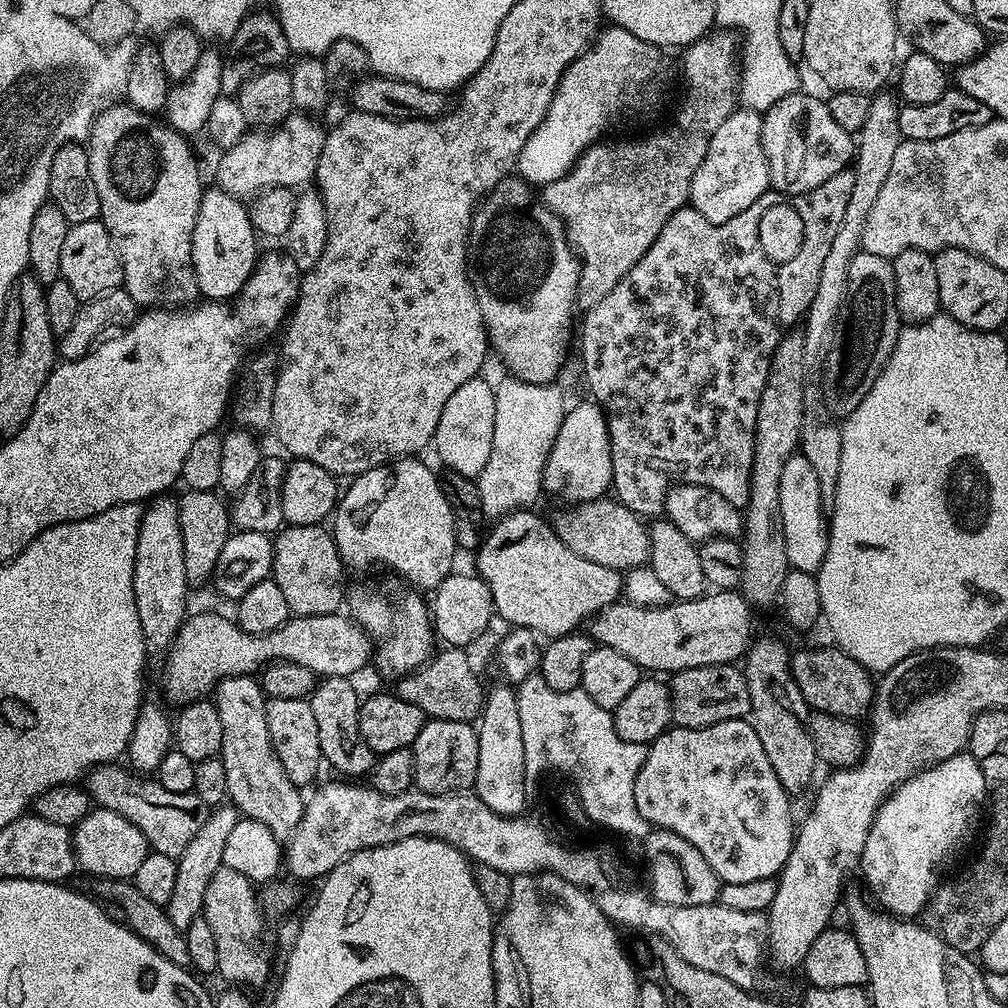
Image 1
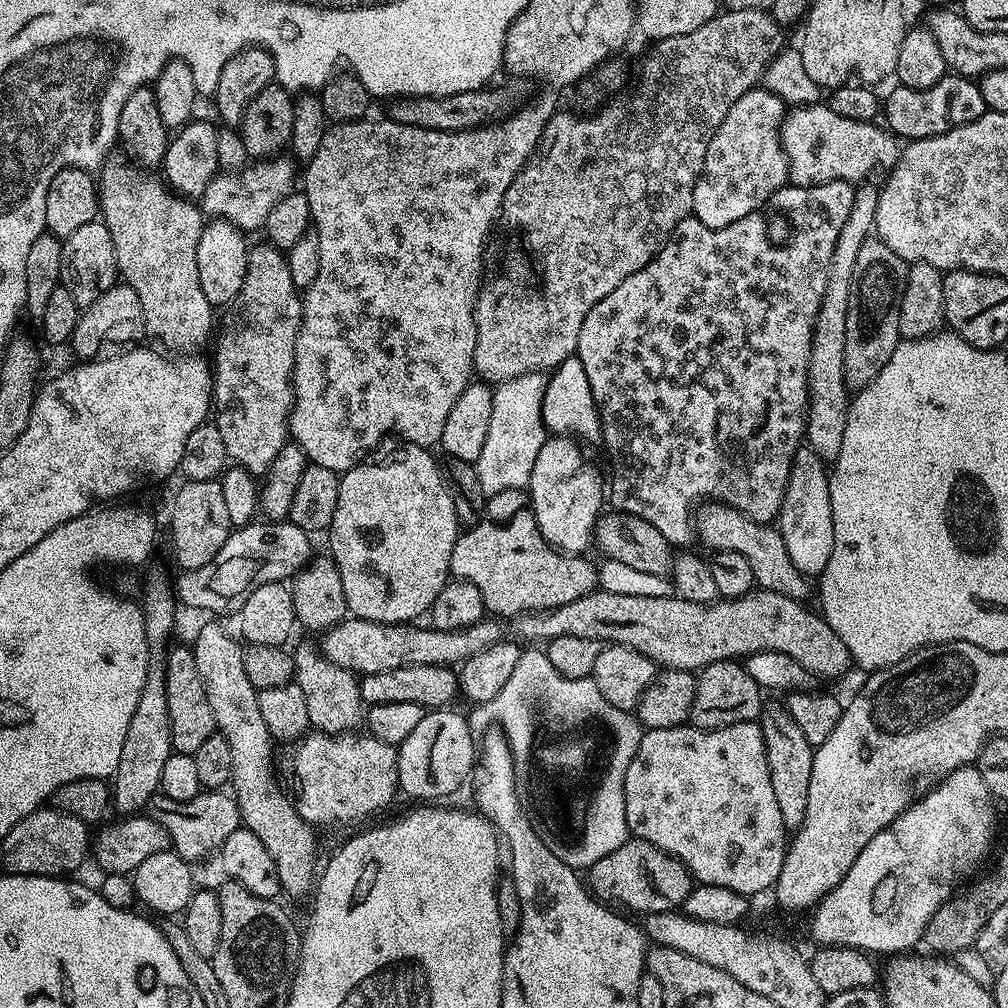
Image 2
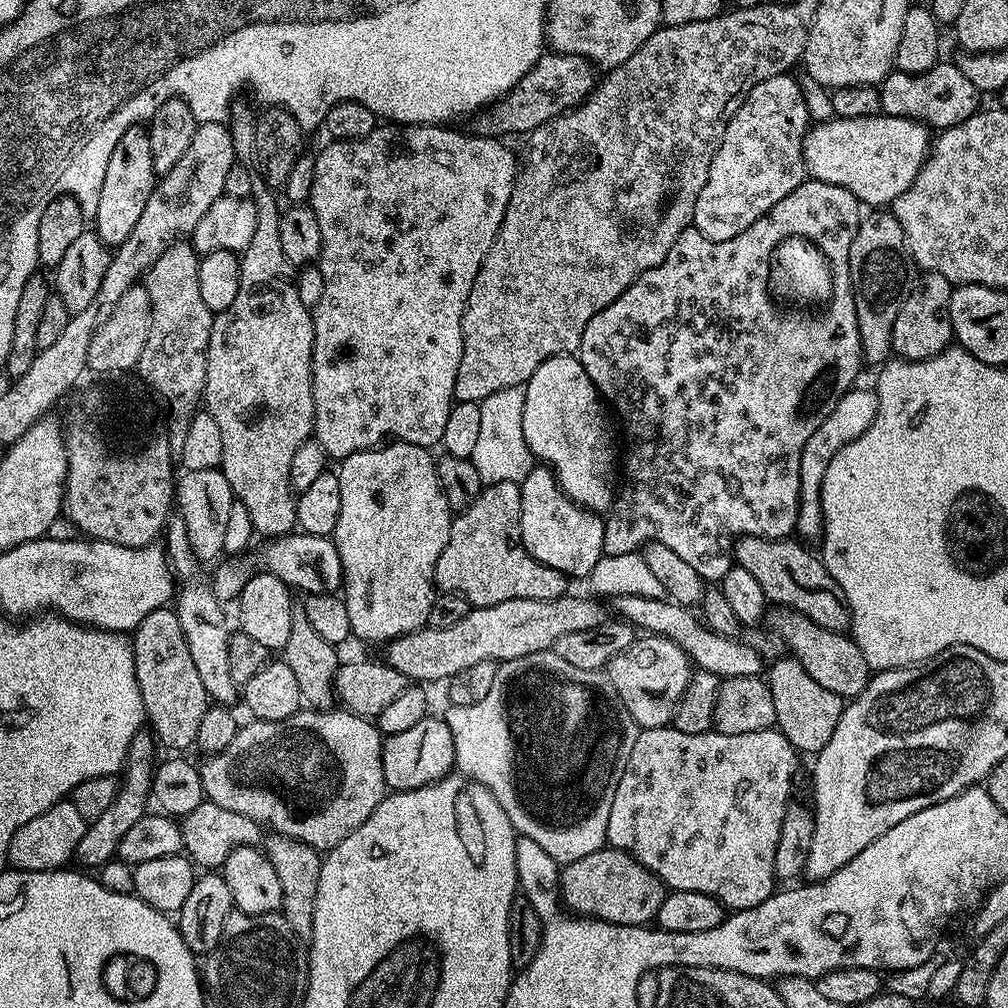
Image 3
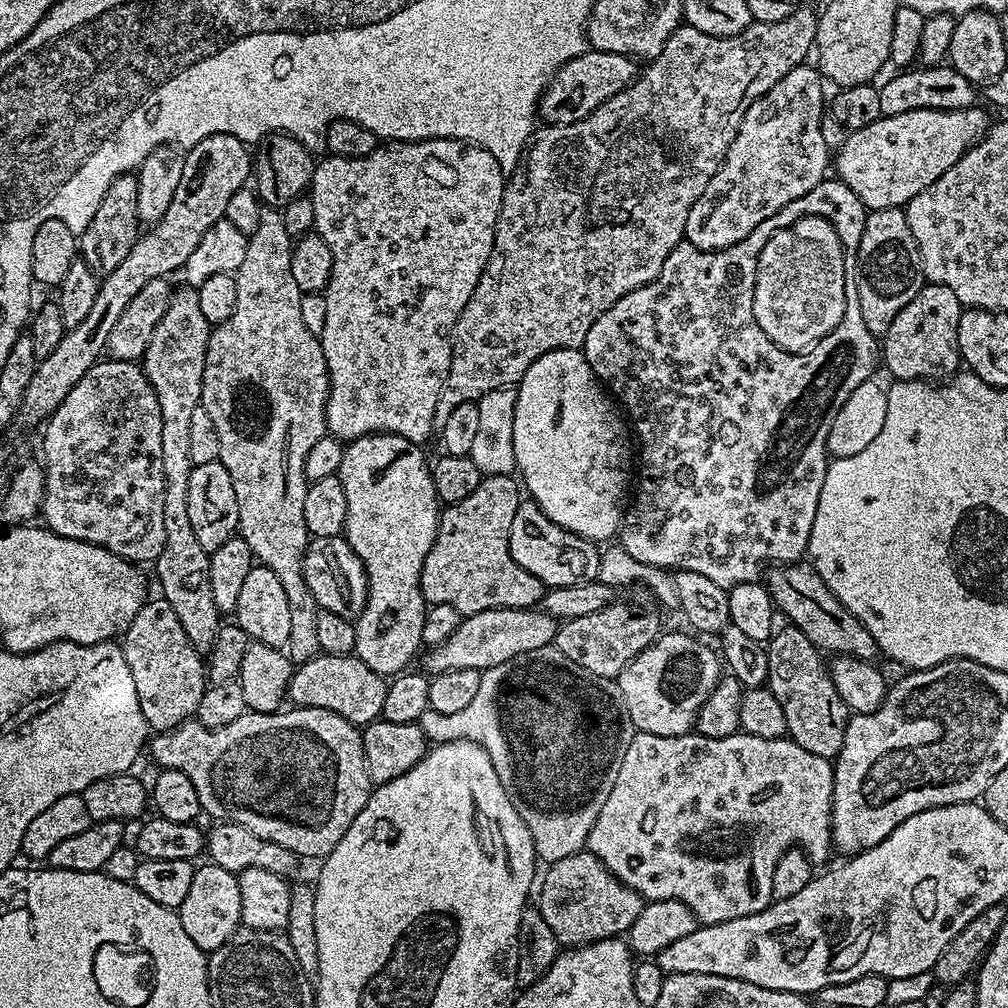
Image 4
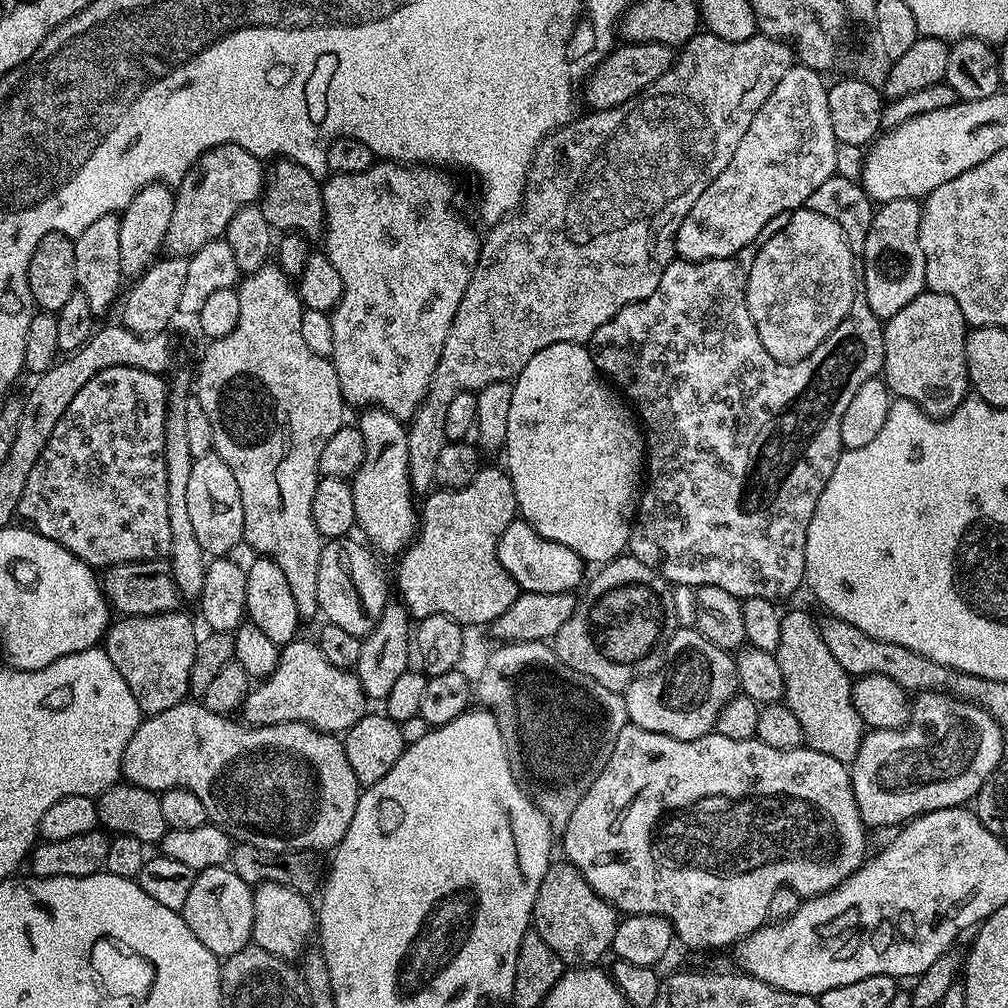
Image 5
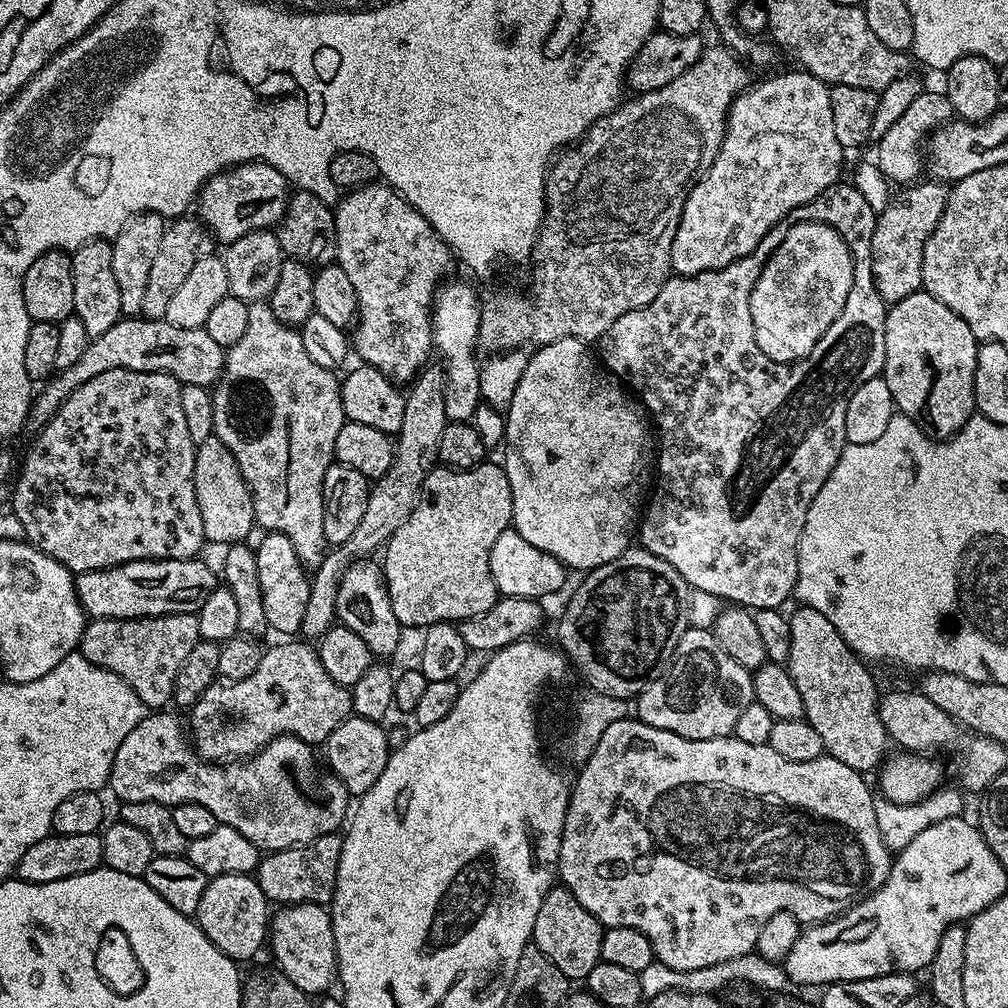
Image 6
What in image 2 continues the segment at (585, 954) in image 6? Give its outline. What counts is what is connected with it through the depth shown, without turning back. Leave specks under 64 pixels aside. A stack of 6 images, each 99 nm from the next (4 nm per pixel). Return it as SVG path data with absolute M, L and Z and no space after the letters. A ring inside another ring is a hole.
M630 838L614 854L598 858L598 862L586 869L586 887L601 902L625 904L629 913L651 914L679 909L692 891L694 881L681 860L668 856L650 842Z

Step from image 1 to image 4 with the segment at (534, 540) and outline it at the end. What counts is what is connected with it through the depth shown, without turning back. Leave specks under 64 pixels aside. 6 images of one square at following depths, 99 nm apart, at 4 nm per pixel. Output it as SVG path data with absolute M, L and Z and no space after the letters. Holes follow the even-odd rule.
M515 475L494 476L481 479L474 494L462 498L462 502L447 505L441 511L438 534L434 538L434 546L430 546L430 554L426 554L420 579L422 594L428 604L454 606L454 610L465 617L495 608L534 608L543 601L546 585L534 578L530 570L522 570L522 566L514 562L508 545L510 522L514 522L514 510L518 510L521 499L522 488Z

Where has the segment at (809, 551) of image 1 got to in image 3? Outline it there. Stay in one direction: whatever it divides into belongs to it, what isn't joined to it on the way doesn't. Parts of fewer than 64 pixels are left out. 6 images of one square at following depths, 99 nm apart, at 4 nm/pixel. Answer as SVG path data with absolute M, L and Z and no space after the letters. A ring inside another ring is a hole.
M853 387L836 403L835 410L824 419L824 424L810 434L806 446L802 448L800 459L800 501L798 502L798 518L796 519L795 535L801 541L819 541L824 534L824 515L822 514L822 478L826 478L826 466L830 466L834 454L842 445L848 443L852 436L861 436L868 429L870 422L878 414L878 398L871 387ZM848 428L852 428L848 432Z

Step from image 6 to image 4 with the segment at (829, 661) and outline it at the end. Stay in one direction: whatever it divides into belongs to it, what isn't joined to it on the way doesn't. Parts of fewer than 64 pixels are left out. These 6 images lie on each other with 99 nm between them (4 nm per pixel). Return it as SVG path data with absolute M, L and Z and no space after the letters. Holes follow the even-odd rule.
M780 626L772 633L766 644L768 650L767 688L778 698L786 718L787 739L802 750L818 754L818 758L835 761L846 738L846 726L850 713L846 702L838 694L832 681L832 673L820 649L802 634L802 630L791 626Z

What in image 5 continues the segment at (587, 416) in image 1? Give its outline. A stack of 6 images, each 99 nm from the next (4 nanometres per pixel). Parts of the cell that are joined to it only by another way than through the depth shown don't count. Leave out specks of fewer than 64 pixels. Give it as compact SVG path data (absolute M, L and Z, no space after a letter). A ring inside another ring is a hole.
M523 518L508 521L506 530L502 530L498 538L496 553L498 562L502 562L506 574L510 574L516 585L526 592L538 594L572 592L576 587L579 589L586 580L586 575L584 576L586 562L580 555L570 550L570 546L562 546L562 542L542 538L542 534L535 532L531 523Z

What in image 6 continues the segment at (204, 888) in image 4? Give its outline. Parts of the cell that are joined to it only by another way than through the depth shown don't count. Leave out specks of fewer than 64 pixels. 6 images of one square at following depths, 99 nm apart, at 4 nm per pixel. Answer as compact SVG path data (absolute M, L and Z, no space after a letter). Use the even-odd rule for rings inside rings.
M247 872L211 877L206 890L202 890L202 902L198 902L194 919L206 938L237 962L258 955L270 936L270 902L262 894L255 875Z

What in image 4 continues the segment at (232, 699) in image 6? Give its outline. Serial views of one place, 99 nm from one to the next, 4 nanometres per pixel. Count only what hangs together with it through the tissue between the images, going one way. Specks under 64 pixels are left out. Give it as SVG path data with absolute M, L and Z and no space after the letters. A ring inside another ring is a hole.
M323 654L299 665L288 684L287 699L301 708L330 710L351 724L363 726L380 716L382 702L386 702L388 680L374 674L355 654L350 656L325 656Z

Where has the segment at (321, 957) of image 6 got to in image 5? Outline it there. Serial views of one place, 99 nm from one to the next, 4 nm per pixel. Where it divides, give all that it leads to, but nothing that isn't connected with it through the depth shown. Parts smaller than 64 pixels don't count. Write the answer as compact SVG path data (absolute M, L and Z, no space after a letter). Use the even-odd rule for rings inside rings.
M266 882L265 884L257 884L254 888L254 930L252 931L252 944L255 947L261 948L262 950L270 950L270 954L274 954L278 958L282 958L283 960L287 960L289 962L296 962L301 959L309 951L310 945L308 943L313 943L314 933L318 928L318 912L314 907L313 901L312 904L307 895L305 893L299 892L298 890L290 890L290 886L278 886L278 882Z

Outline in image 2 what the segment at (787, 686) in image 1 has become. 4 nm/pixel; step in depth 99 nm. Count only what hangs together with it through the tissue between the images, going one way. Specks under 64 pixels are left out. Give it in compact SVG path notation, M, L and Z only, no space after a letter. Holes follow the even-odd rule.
M765 703L758 723L770 766L770 786L774 786L774 798L778 801L782 822L785 829L795 830L802 826L806 818L806 805L810 799L810 774L814 770L814 745L806 742L806 734L802 734L783 703Z

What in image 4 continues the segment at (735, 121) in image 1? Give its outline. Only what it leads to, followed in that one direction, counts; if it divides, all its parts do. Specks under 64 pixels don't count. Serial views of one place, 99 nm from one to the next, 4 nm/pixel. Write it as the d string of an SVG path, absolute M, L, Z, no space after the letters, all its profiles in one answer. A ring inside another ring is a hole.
M801 66L790 70L782 82L778 82L762 98L758 98L746 110L746 118L742 118L742 126L738 126L738 134L734 134L734 142L730 142L730 150L726 150L726 158L722 166L710 178L706 190L694 202L690 210L690 218L686 218L684 239L689 240L704 252L716 252L719 248L734 246L742 242L766 218L778 214L782 206L794 202L794 198L802 198L802 194L814 190L818 182L826 179L830 168L830 150L826 146L826 138L822 138L822 118L826 114L826 96L824 100L825 81L815 67Z

